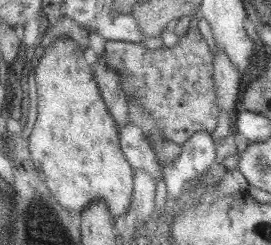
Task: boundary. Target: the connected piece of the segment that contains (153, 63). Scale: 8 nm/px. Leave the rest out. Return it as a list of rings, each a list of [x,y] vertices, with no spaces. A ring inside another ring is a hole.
[[[188,28],[171,47],[162,45],[156,49],[146,49],[132,42],[106,40],[104,51],[108,63],[116,70],[127,102],[129,98],[135,99],[140,107],[147,109],[156,122],[156,128],[167,140],[182,145],[195,131],[212,133],[215,130],[219,108],[213,88],[212,55],[197,29]]]

